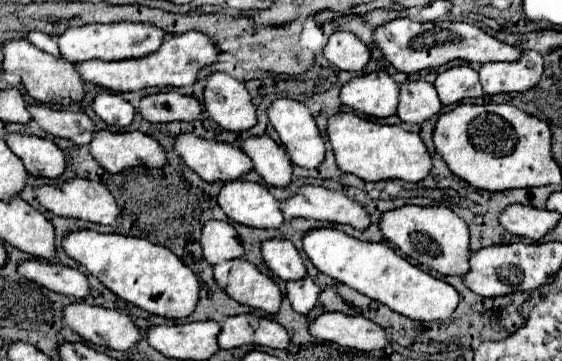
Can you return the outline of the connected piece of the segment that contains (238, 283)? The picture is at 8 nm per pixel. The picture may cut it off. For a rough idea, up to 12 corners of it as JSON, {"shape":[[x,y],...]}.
{"shape":[[247,260],[215,264],[237,302],[277,314],[283,294]]}

